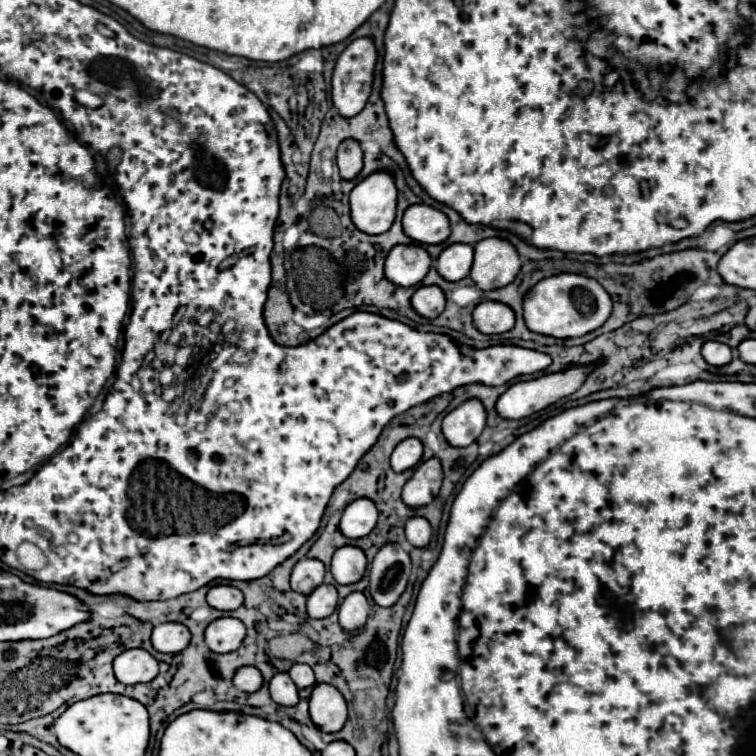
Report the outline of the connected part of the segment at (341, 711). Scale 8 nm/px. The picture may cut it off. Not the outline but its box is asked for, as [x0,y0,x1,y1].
[309,684,347,732]

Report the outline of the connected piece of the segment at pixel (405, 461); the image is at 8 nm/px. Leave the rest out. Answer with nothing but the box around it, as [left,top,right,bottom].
[391,438,423,472]

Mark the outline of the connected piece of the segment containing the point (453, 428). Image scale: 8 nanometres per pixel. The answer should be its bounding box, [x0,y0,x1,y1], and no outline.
[443,398,487,446]

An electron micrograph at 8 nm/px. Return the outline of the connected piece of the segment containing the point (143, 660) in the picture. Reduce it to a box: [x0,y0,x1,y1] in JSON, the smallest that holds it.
[113,648,159,684]

